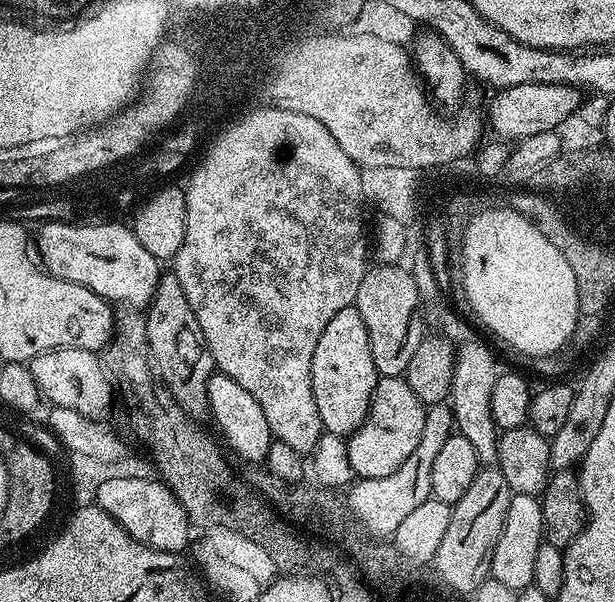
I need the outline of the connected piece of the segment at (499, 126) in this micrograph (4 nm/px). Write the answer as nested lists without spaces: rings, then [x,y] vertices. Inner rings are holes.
[[[526,84],[513,86],[494,93],[491,109],[486,119],[489,128],[496,132],[503,142],[516,142],[523,135],[545,134],[554,132],[561,122],[573,114],[585,100],[584,93],[577,88],[569,88],[566,84]],[[491,119],[491,124],[490,120]]]

